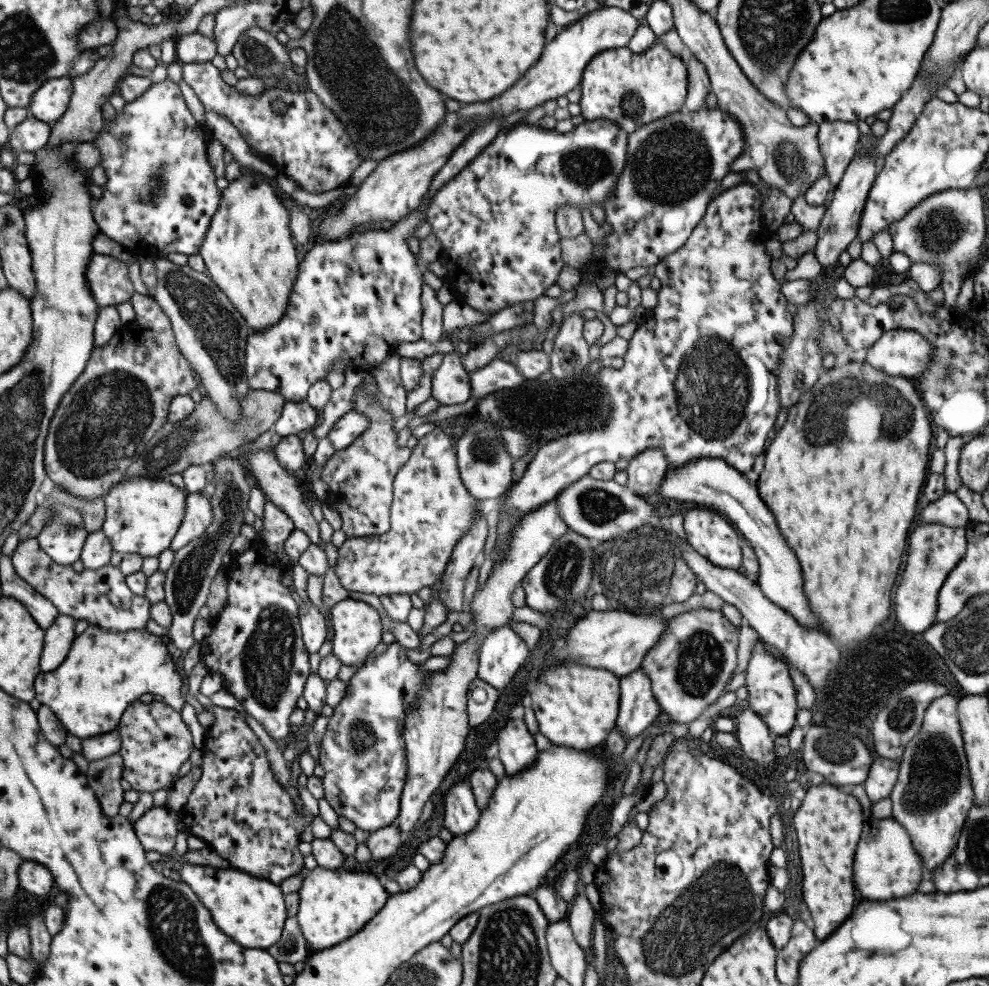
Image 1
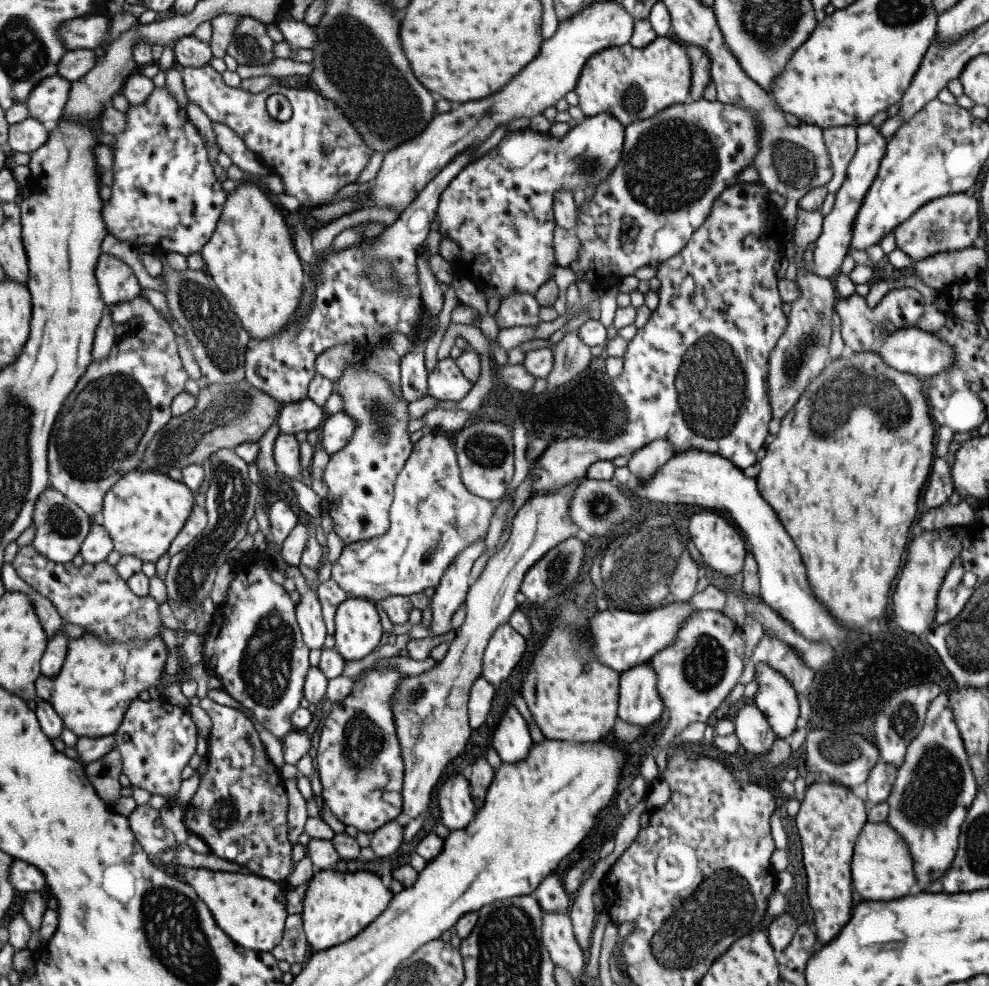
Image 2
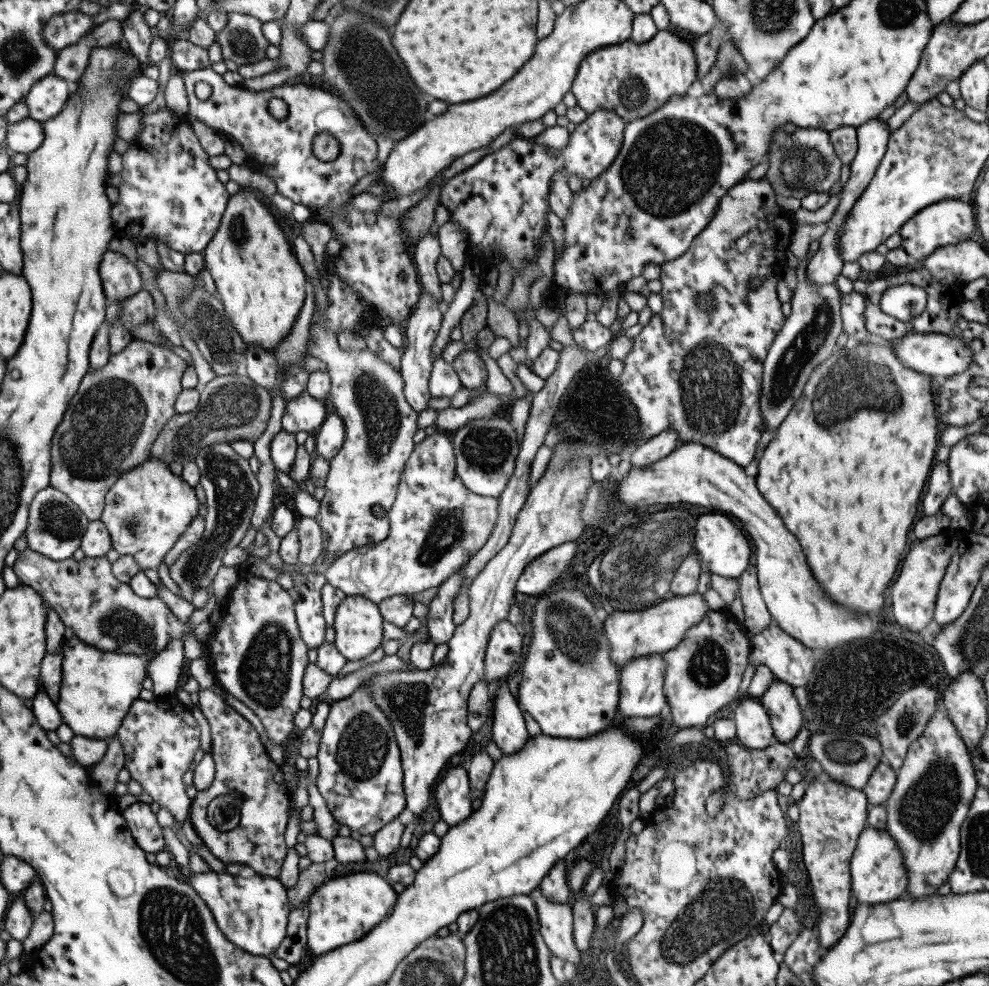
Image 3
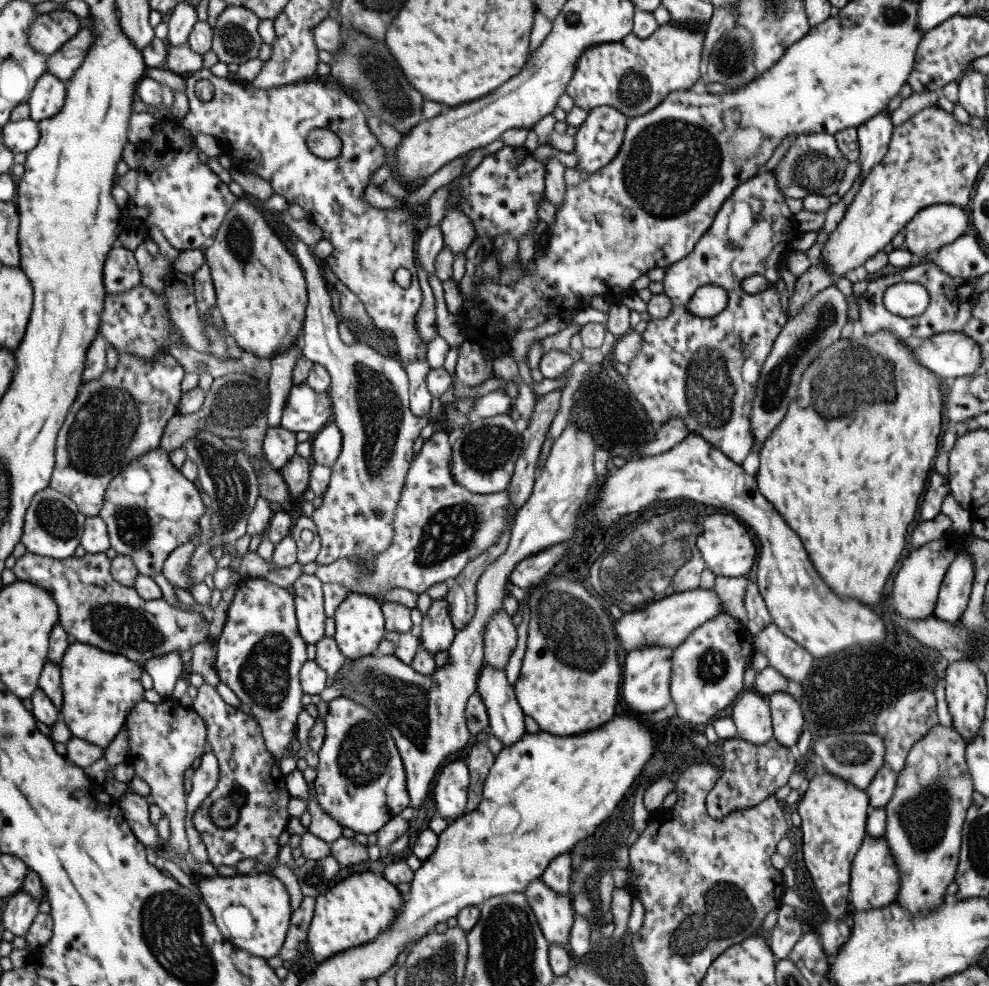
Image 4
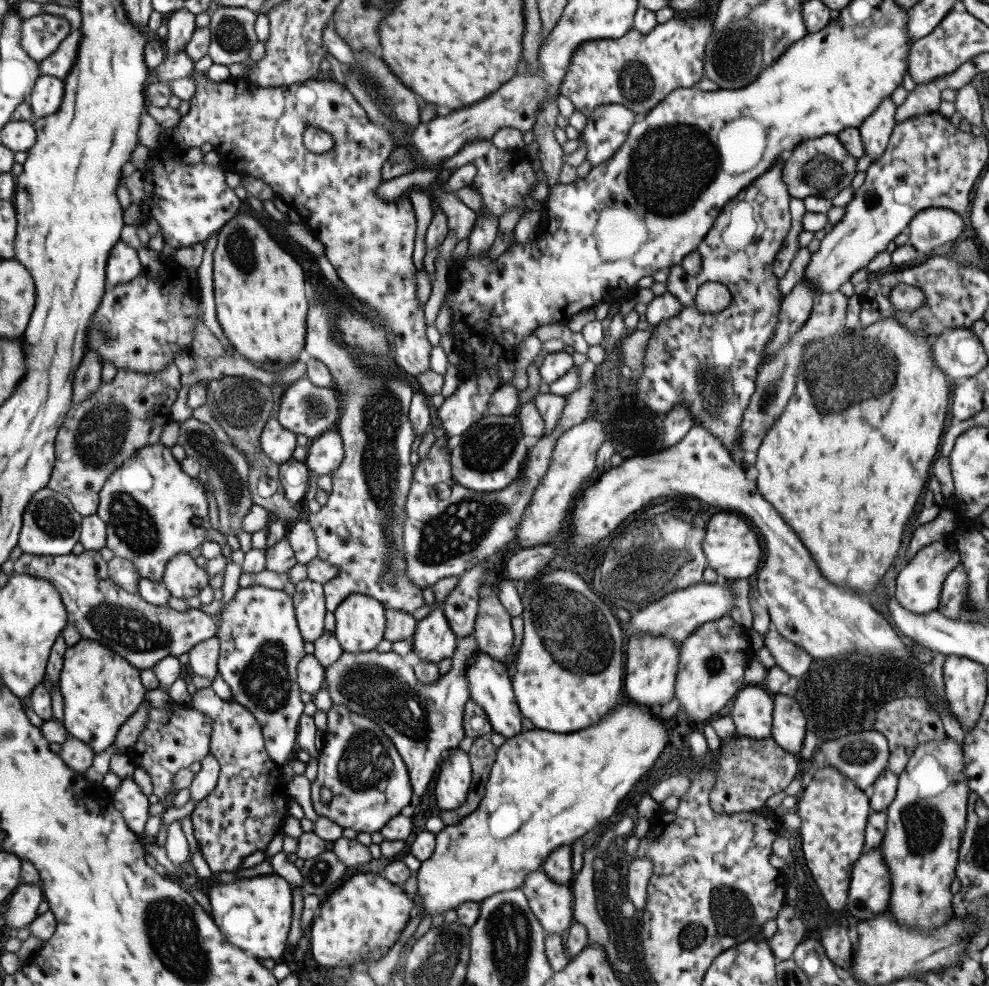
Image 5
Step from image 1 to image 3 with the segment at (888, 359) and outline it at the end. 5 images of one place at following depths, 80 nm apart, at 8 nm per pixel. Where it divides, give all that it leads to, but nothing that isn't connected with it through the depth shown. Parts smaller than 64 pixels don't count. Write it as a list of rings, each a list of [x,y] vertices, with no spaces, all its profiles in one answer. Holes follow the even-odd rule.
[[[906,333],[897,344],[891,344],[894,355],[907,367],[934,380],[963,372],[970,363],[971,351],[959,338],[938,333]]]

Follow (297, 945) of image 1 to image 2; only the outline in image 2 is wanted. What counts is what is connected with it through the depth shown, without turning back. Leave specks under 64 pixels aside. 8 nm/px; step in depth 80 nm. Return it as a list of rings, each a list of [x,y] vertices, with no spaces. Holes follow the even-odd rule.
[[[297,913],[287,915],[284,924],[282,939],[270,950],[270,953],[277,960],[285,960],[289,964],[295,964],[295,962],[303,964],[309,946],[301,928],[301,915]]]

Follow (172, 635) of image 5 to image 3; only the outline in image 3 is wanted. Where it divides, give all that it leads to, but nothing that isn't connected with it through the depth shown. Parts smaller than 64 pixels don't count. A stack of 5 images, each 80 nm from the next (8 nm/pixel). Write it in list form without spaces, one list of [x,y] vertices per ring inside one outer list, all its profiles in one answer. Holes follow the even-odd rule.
[[[25,548],[17,555],[10,567],[21,584],[30,586],[53,609],[64,628],[71,628],[81,642],[93,645],[100,650],[112,650],[123,654],[148,654],[148,652],[163,650],[172,638],[179,640],[185,634],[194,634],[203,638],[203,629],[184,625],[184,622],[178,620],[159,597],[137,596],[128,583],[118,581],[112,575],[106,555],[97,558],[83,557],[79,561],[72,558],[54,561]]]

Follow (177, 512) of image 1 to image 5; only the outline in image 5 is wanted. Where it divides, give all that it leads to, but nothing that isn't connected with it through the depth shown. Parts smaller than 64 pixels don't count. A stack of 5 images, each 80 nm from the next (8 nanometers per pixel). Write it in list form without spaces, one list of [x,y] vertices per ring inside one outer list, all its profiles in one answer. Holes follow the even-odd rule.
[[[157,442],[136,450],[105,479],[98,492],[95,513],[106,526],[105,547],[113,557],[129,560],[140,577],[159,581],[169,559],[206,541],[210,525],[203,488],[202,479],[187,476],[165,445]]]

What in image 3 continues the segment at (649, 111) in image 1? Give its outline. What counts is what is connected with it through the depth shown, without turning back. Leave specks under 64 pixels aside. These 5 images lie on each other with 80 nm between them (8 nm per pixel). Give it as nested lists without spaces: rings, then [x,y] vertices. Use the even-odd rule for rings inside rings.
[[[668,29],[658,30],[647,42],[635,44],[630,38],[619,44],[612,44],[591,51],[581,60],[570,86],[576,105],[587,114],[599,109],[610,110],[625,122],[647,116],[659,108],[670,96],[685,95],[687,88],[696,80],[693,40],[685,40]]]

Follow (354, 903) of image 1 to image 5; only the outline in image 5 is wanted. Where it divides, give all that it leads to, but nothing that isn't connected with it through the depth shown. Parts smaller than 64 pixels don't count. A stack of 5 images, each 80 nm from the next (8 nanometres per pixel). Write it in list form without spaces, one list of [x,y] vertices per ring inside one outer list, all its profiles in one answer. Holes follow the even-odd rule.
[[[370,872],[354,874],[346,882],[341,882],[325,900],[320,901],[318,912],[309,925],[309,950],[320,969],[380,959],[397,942],[399,933],[410,919],[413,906],[414,903],[407,898],[401,885],[391,884],[382,876]]]

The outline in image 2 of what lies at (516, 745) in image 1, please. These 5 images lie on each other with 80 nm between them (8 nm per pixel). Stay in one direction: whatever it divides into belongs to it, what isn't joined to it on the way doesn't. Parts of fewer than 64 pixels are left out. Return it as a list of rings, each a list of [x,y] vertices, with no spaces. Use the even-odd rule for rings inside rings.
[[[507,703],[491,735],[491,748],[501,763],[517,764],[529,754],[531,746],[533,742],[526,721],[511,703]]]

